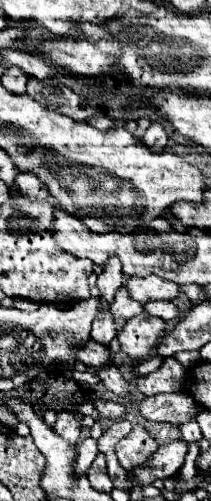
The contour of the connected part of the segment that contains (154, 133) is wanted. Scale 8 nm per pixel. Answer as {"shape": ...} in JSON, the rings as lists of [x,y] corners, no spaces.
{"shape":[[[152,123],[142,137],[142,145],[146,145],[152,153],[162,153],[166,143],[168,143],[168,135],[160,123]]]}

